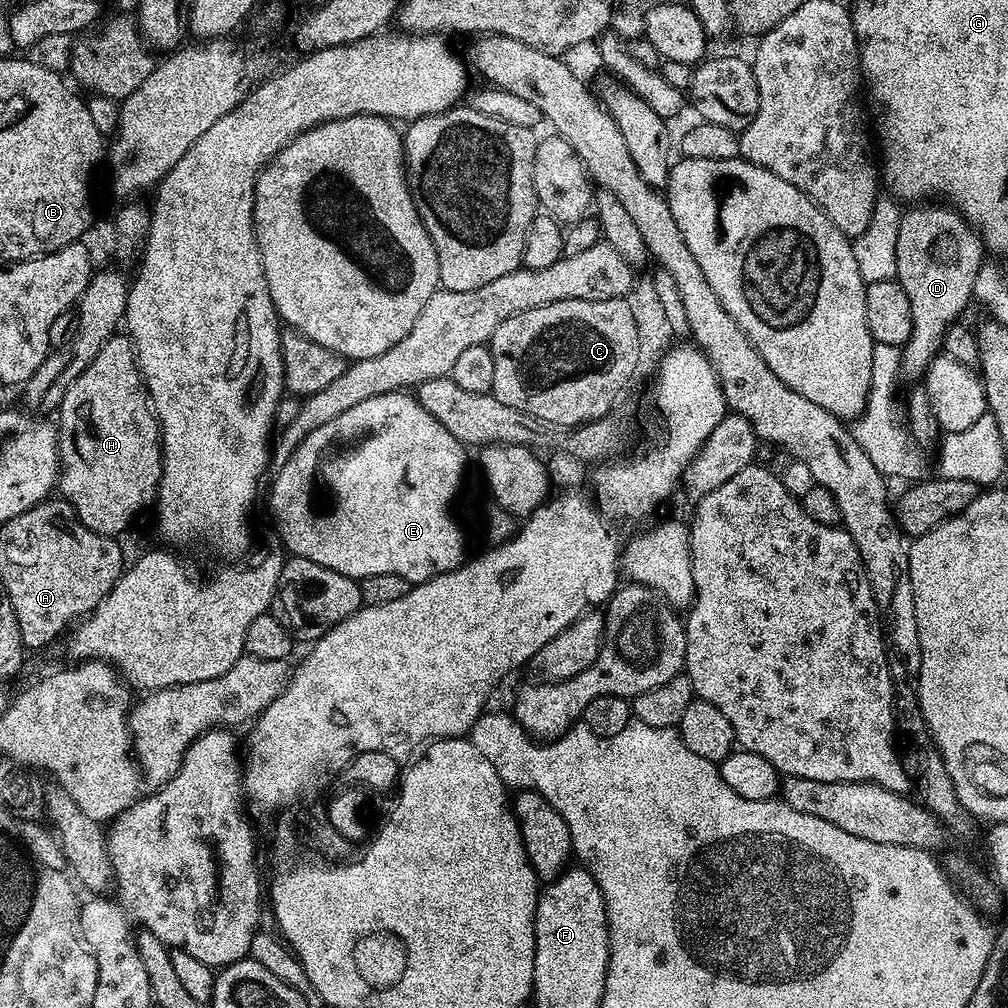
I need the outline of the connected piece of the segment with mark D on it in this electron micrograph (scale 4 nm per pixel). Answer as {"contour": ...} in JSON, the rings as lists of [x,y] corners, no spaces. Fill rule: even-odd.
{"contour":[[[936,202],[909,208],[898,226],[894,276],[906,290],[912,311],[912,333],[902,346],[902,368],[919,377],[941,351],[944,331],[963,317],[964,307],[973,299],[974,278],[978,278],[980,265],[985,263],[986,249],[980,233],[955,208]]]}

